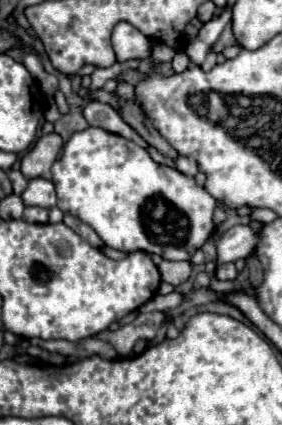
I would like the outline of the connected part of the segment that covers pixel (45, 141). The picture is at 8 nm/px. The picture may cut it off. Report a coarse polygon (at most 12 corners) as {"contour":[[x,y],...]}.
{"contour":[[41,136],[21,158],[21,174],[51,180],[63,140]]}

